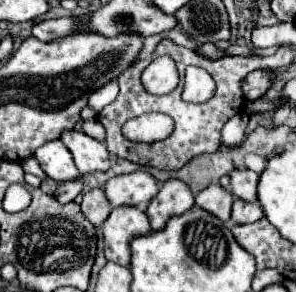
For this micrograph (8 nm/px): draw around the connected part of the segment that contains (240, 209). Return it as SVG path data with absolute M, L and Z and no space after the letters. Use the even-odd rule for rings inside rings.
M240 199L234 201L234 205L232 205L232 221L234 223L238 223L238 225L254 223L260 217L264 217L264 213L258 203L248 203L248 201L240 201Z

